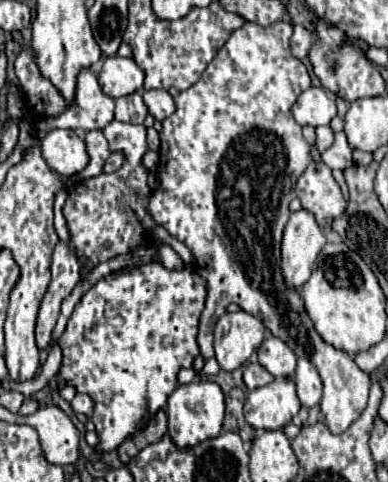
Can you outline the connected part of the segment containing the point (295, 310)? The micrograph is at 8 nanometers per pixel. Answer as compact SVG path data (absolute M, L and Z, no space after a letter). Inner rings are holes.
M244 22L230 34L216 58L202 72L200 80L174 98L176 112L162 122L164 128L160 132L162 146L158 162L160 186L152 192L148 212L170 236L184 242L192 250L198 266L196 272L208 284L206 308L200 316L198 332L202 358L210 360L214 356L212 332L216 320L226 312L228 304L238 304L242 310L260 318L276 338L284 340L294 350L298 358L304 350L310 350L308 358L318 368L324 382L324 396L320 402L324 422L332 434L340 434L366 408L370 376L356 366L352 356L336 350L320 338L304 310L300 294L286 288L280 272L280 240L290 216L288 206L292 200L290 158L304 160L308 152L310 162L310 144L306 144L302 126L290 112L298 94L310 86L310 76L306 66L290 54L290 36L290 22L276 22L266 28L254 22ZM228 244L234 244L234 254L228 254Z

